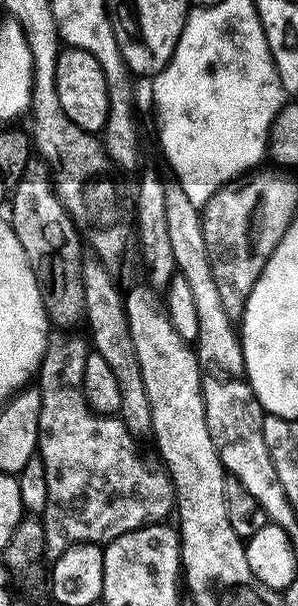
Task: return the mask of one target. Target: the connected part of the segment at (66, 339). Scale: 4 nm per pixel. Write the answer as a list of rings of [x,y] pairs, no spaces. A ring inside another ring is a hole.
[[[49,332],[48,346],[38,374],[38,382],[40,381],[41,385],[39,385],[38,455],[42,459],[42,467],[46,467],[46,495],[48,496],[42,520],[44,544],[47,552],[52,555],[66,552],[71,545],[110,542],[116,537],[121,537],[123,533],[139,529],[149,518],[163,518],[160,516],[170,509],[169,502],[168,505],[164,502],[165,482],[163,480],[160,482],[144,466],[143,459],[136,454],[137,438],[128,432],[128,428],[124,426],[119,416],[101,417],[93,413],[85,403],[82,375],[90,349],[85,340],[83,343],[72,333],[75,332]]]

